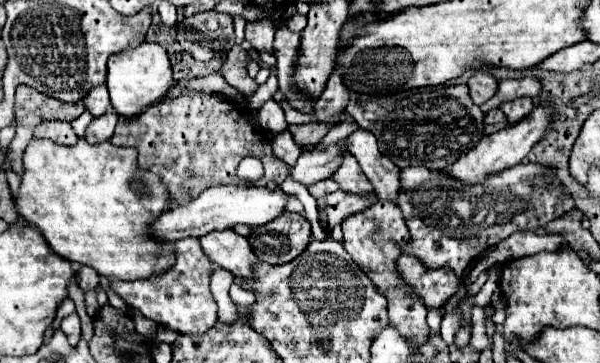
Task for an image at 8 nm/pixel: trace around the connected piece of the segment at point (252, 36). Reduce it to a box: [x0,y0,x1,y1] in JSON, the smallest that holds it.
[246,19,274,51]

